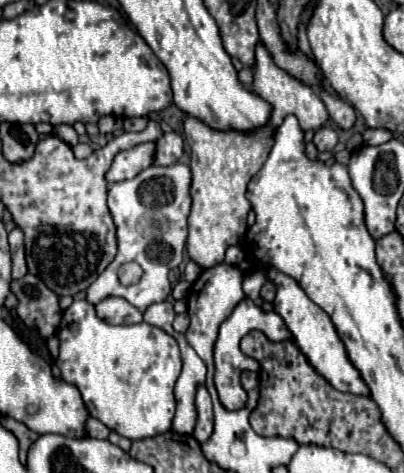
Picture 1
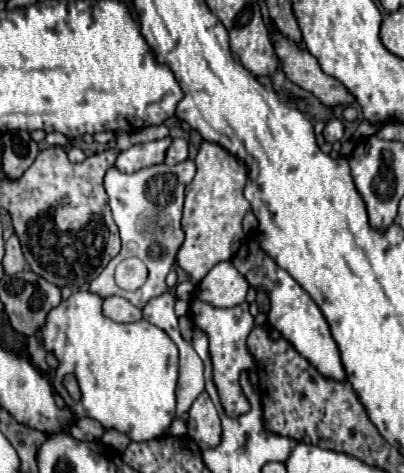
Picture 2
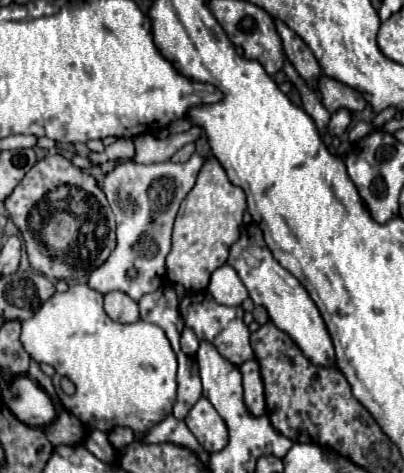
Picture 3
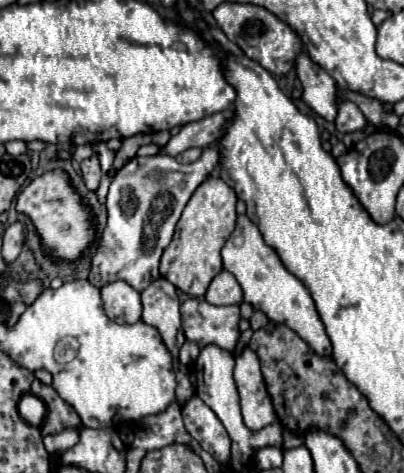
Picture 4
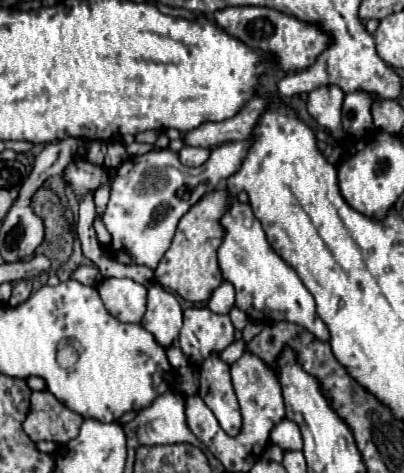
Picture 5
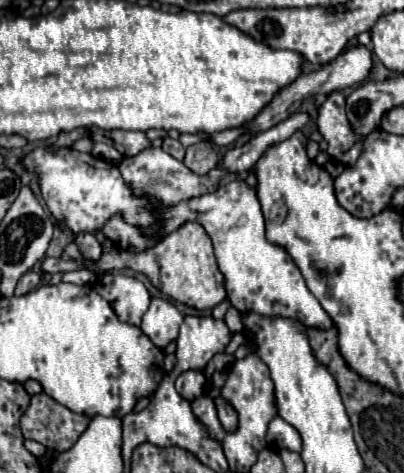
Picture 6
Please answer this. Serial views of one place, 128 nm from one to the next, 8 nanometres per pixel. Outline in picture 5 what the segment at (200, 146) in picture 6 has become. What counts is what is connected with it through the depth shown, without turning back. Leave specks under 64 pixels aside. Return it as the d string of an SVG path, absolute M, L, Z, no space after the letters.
M184 146L180 150L180 162L184 166L202 166L210 156L210 150L206 148L192 148L192 146Z

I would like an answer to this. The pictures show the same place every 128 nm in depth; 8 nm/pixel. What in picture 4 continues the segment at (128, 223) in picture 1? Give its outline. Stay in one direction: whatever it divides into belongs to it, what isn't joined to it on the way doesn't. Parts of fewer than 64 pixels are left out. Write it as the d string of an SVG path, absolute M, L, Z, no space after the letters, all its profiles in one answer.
M206 148L202 156L192 164L180 164L172 156L160 154L146 158L136 156L132 162L134 168L124 166L116 172L108 190L108 224L102 234L100 248L92 258L88 276L96 288L124 280L142 292L148 288L148 284L152 284L152 280L160 276L160 256L172 240L174 226L194 190L220 164L220 152L218 148Z

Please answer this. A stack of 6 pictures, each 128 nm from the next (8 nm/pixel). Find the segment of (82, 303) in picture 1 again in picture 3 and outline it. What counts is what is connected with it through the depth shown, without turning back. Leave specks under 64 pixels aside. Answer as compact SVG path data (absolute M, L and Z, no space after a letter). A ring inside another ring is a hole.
M74 284L68 292L56 292L30 320L22 324L20 340L36 362L54 366L56 374L52 376L52 382L58 398L64 408L88 428L110 432L114 426L128 426L140 440L152 426L172 414L172 404L176 400L176 354L164 330L144 320L134 324L110 320L102 308L102 294L92 290L88 284ZM62 376L68 376L74 382L74 396L66 396L60 390L58 382Z

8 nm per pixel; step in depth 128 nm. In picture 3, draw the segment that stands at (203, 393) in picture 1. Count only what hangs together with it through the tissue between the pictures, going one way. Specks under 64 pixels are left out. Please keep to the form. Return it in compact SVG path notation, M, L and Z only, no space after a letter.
M204 396L192 406L184 422L206 452L220 452L228 444L228 430L224 428L222 418Z

